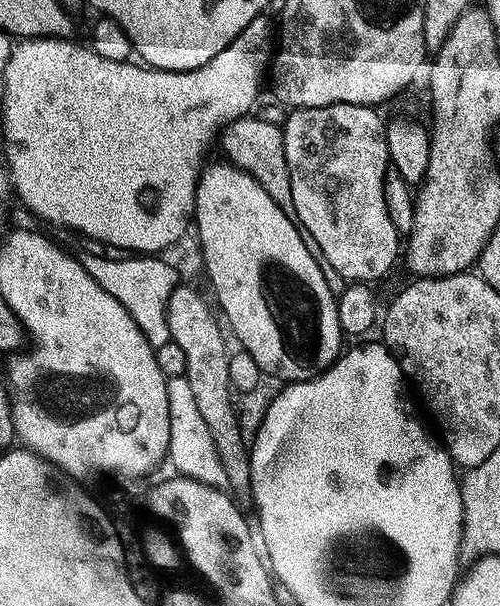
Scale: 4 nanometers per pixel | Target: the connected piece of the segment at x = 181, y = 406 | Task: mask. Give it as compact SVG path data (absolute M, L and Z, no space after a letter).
M176 374L166 381L169 398L169 450L167 457L172 462L174 470L179 475L189 477L191 480L200 481L210 487L223 489L229 485L227 471L224 470L222 459L212 432L200 413L196 404L192 386L187 382L185 375Z

